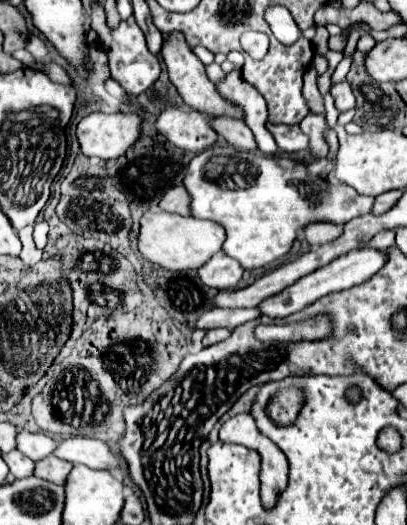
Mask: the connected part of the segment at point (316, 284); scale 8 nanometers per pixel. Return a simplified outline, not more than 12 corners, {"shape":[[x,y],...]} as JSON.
{"shape":[[353,250],[259,304],[285,318],[369,280],[383,250]]}

